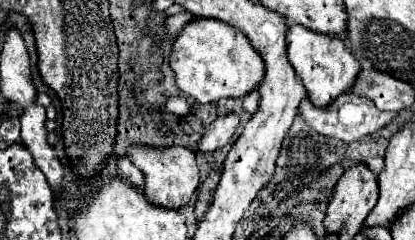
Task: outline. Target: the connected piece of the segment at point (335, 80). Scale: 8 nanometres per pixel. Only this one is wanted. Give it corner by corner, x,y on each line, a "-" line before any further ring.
292,23
286,35
288,43
288,59
296,69
296,75
302,79
306,95
312,105
326,107
338,95
348,93
360,73
360,63
350,55
342,39
334,39
320,33
310,33
310,29

